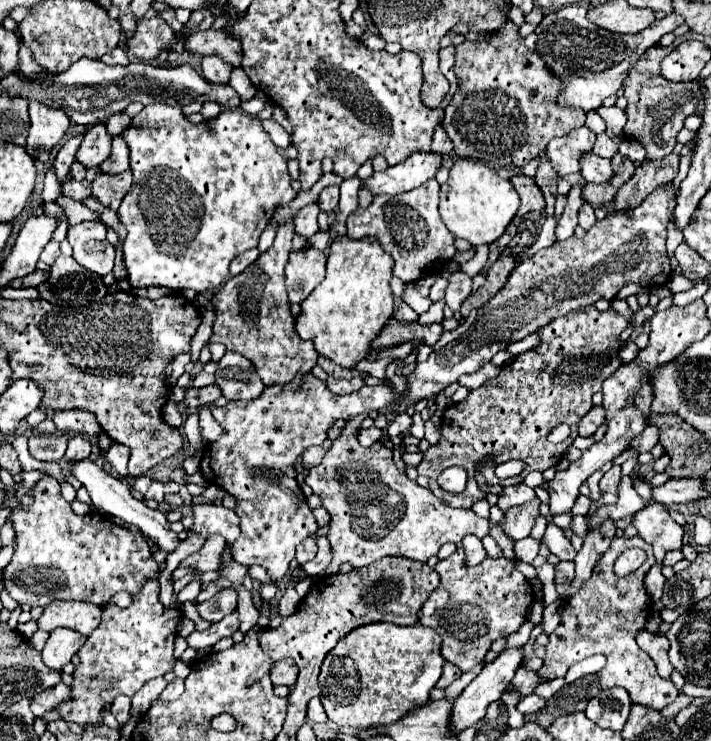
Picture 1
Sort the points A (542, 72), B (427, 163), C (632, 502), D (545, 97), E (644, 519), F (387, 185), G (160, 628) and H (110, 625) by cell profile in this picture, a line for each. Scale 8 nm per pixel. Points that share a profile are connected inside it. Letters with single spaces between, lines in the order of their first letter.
A D
B F
C
E
G H

